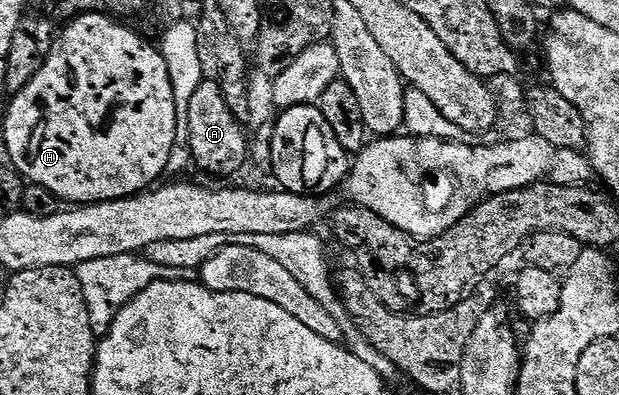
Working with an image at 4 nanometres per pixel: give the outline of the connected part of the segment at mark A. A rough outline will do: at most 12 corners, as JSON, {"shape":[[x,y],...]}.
{"shape":[[220,87],[190,98],[188,150],[202,171],[226,178],[248,156],[245,129]]}

